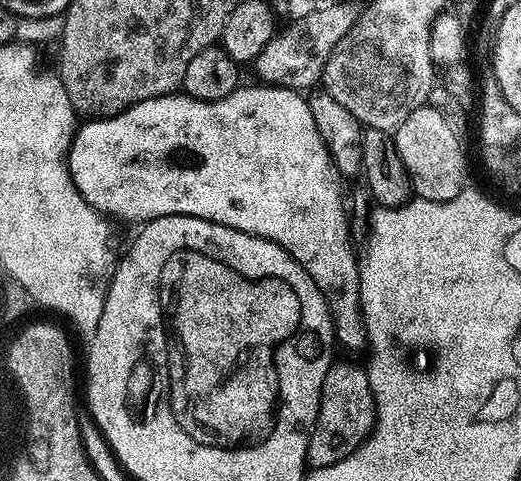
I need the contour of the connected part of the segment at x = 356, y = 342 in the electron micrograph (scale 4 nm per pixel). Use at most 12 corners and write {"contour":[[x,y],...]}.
{"contour":[[289,87],[77,128],[103,216],[280,245],[367,346],[340,176]]}

